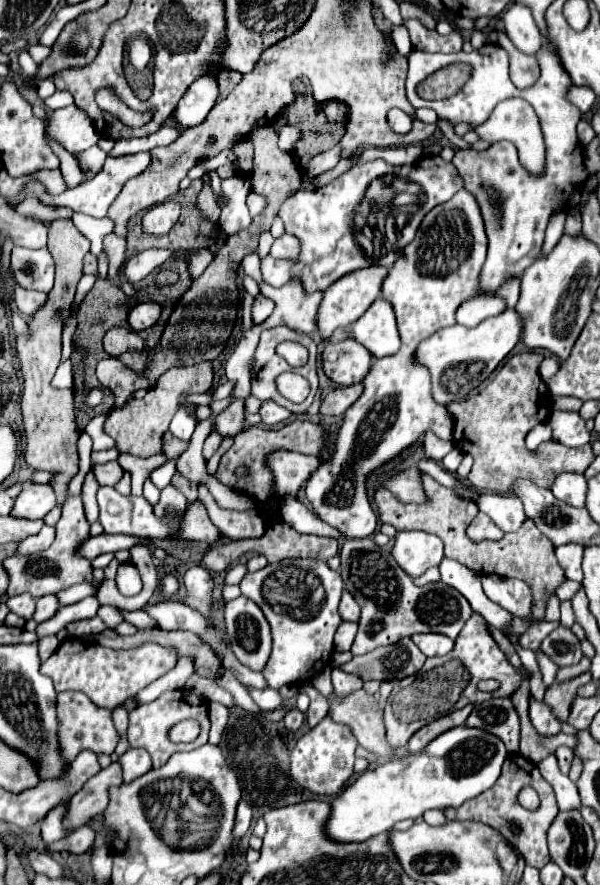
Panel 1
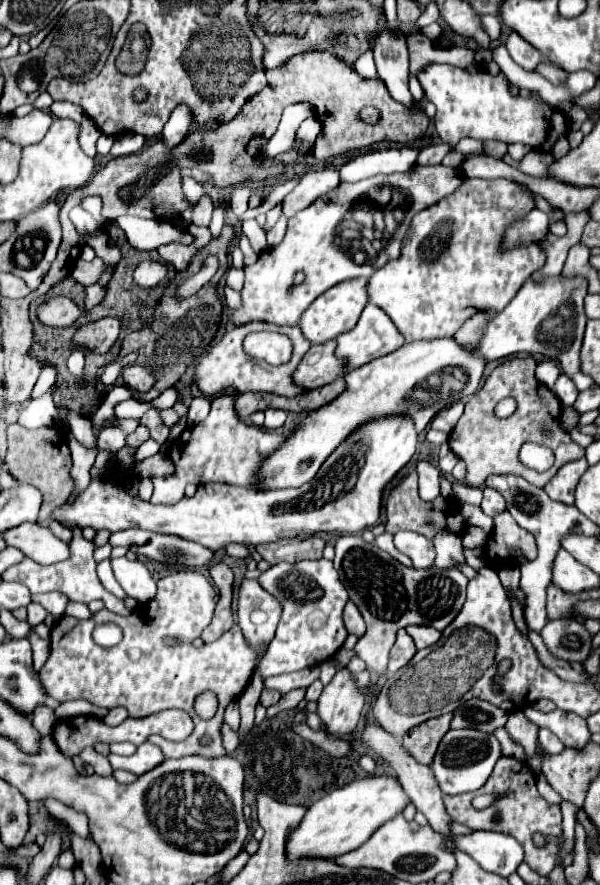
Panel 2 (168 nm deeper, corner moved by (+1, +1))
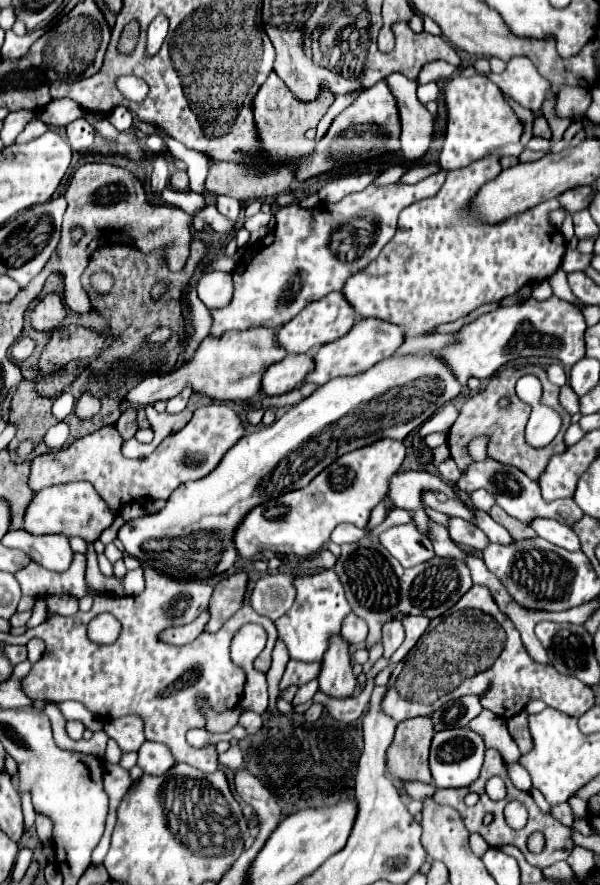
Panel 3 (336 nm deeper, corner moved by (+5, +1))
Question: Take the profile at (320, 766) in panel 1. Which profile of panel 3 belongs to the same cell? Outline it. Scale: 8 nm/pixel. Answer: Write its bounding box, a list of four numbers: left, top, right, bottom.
[320,638,358,700]

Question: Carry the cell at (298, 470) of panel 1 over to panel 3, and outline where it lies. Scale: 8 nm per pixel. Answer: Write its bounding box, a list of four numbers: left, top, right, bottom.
[30,404,246,510]

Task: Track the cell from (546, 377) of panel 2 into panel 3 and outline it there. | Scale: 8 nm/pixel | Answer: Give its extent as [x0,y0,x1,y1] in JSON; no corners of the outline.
[546,364,566,386]

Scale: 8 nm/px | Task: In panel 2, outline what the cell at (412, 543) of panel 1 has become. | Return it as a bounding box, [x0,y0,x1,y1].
[394,532,436,568]

